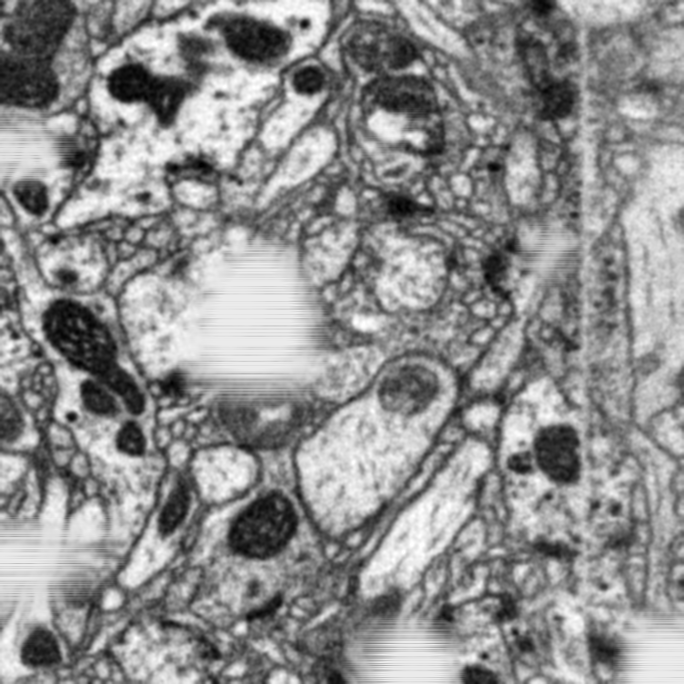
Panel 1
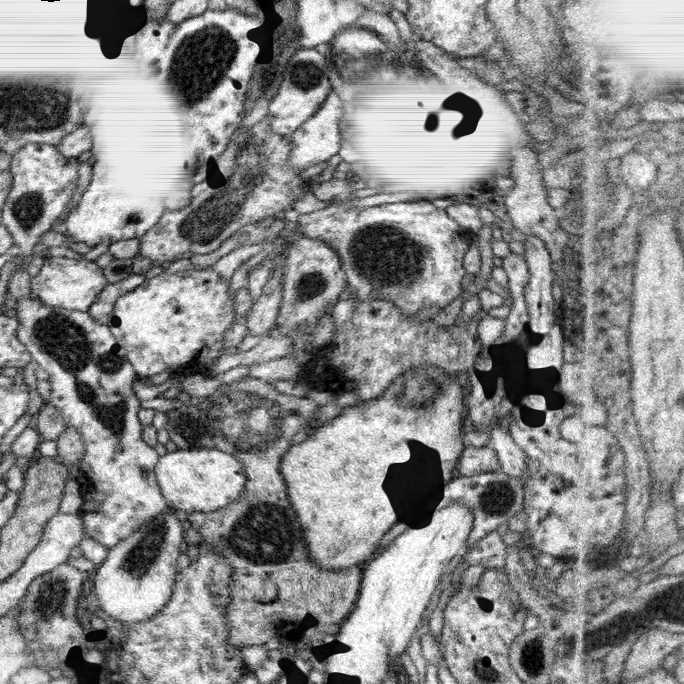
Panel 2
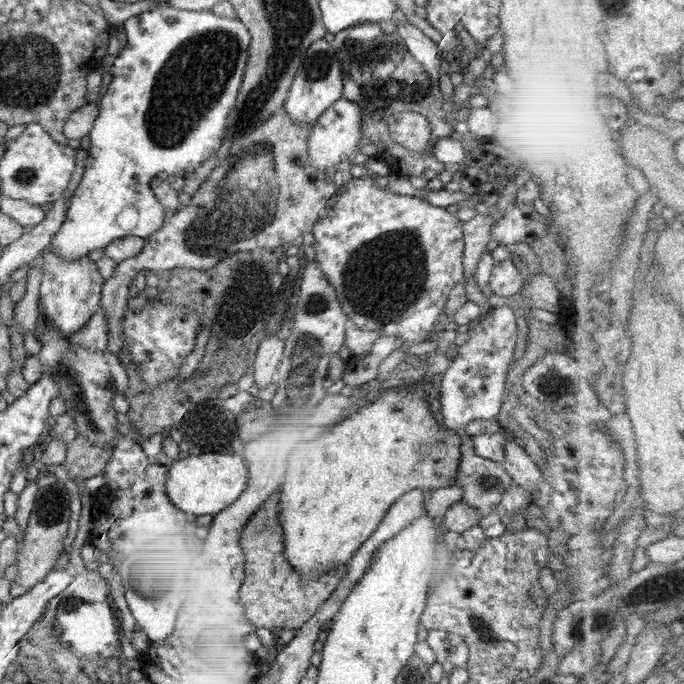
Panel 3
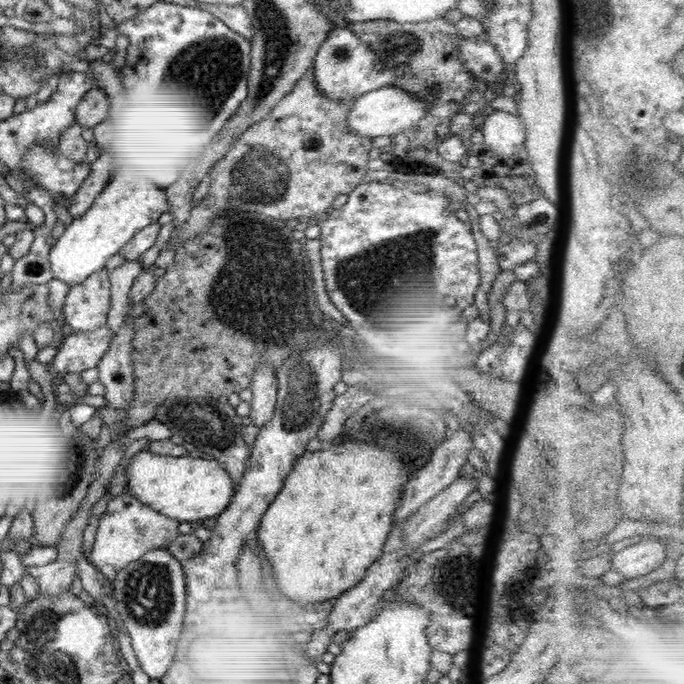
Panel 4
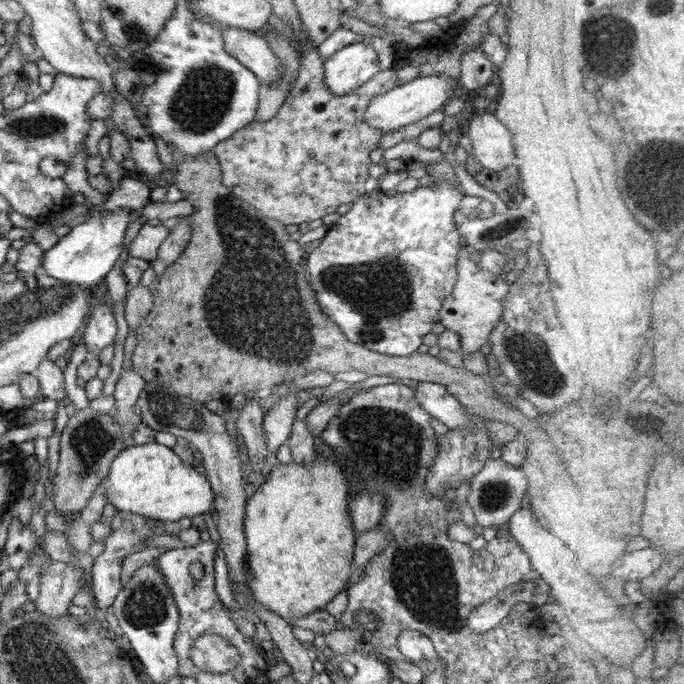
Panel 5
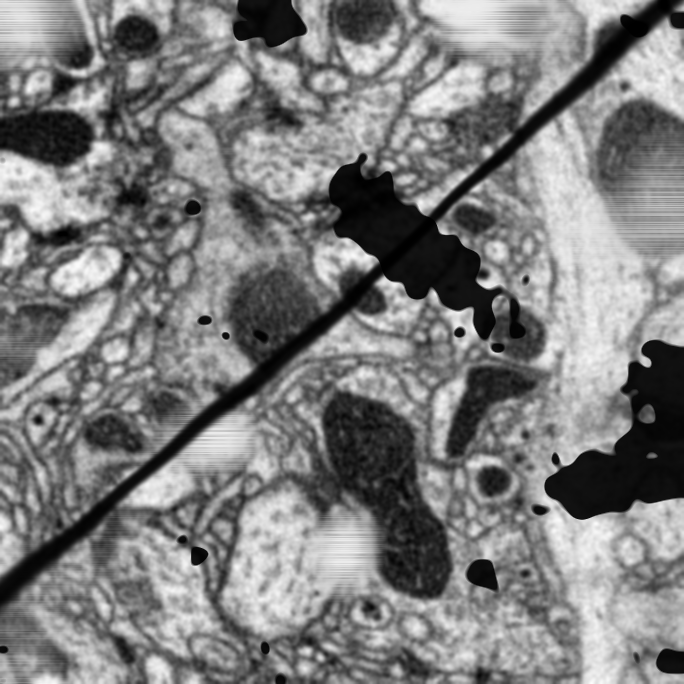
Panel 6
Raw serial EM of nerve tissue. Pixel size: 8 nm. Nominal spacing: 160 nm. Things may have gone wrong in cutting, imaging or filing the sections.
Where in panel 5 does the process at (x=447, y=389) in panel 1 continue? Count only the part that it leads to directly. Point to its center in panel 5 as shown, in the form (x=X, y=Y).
(x=298, y=535)

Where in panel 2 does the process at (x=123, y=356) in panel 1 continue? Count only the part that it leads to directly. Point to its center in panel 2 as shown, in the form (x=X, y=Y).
(x=93, y=384)

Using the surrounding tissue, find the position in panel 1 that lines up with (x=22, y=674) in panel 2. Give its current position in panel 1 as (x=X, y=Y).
(x=42, y=678)

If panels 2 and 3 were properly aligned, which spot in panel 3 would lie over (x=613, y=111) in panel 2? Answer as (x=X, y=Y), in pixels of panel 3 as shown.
(x=613, y=108)

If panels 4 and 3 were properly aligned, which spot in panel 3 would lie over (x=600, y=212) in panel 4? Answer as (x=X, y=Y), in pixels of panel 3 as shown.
(x=624, y=204)

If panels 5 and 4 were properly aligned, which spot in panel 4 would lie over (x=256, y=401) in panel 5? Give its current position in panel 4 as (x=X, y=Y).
(x=270, y=403)

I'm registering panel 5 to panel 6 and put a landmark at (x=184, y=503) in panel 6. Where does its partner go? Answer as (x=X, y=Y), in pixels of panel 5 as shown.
(x=184, y=510)

